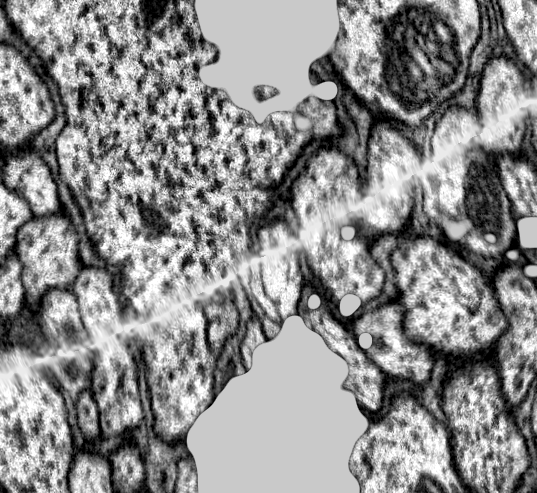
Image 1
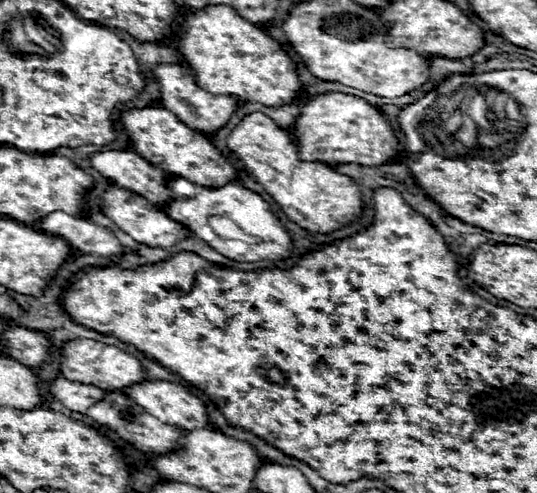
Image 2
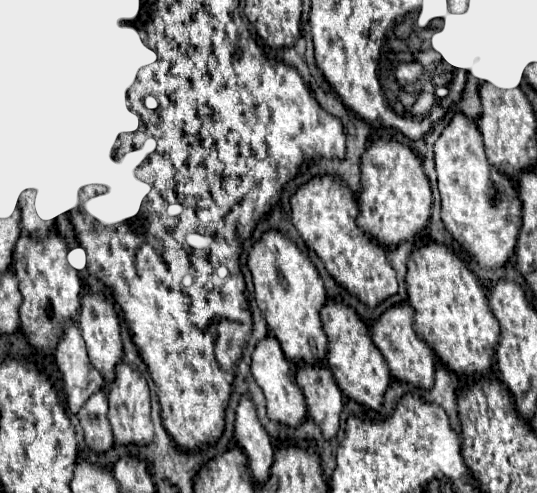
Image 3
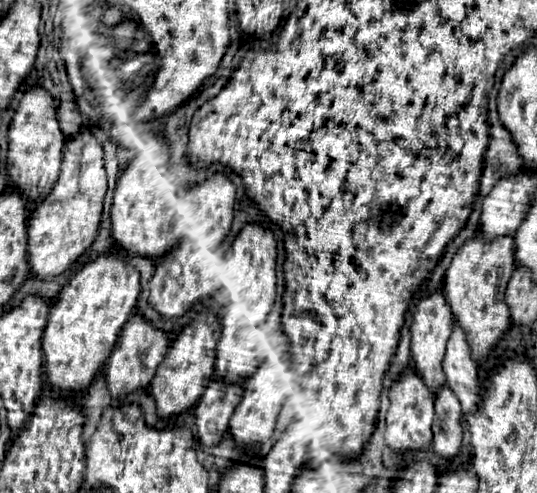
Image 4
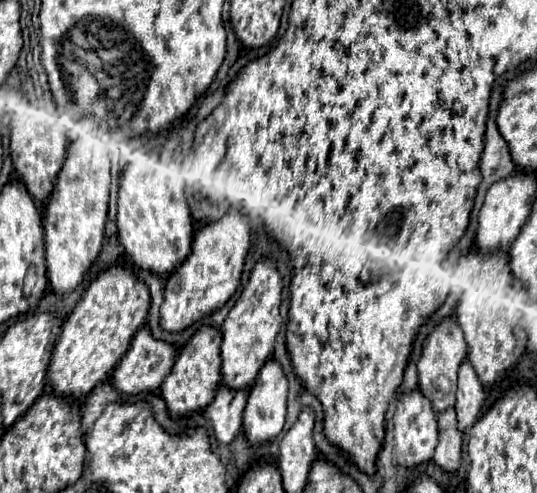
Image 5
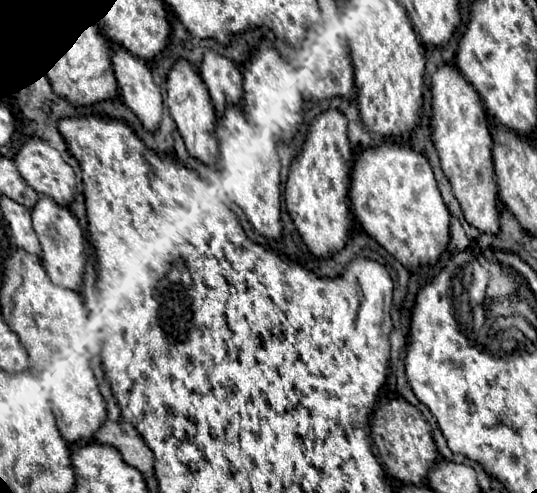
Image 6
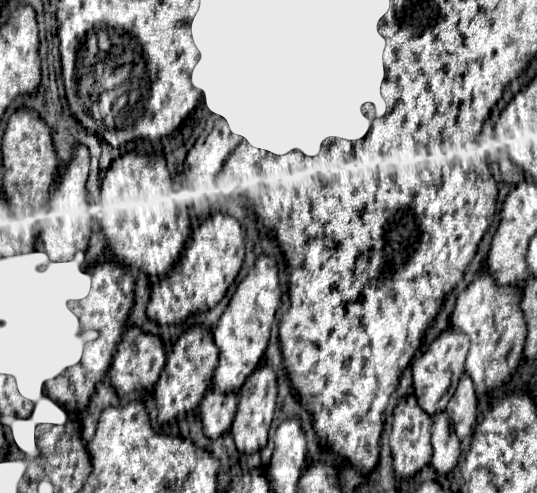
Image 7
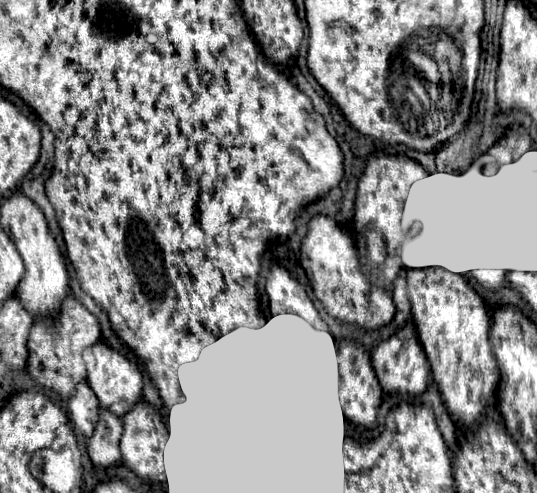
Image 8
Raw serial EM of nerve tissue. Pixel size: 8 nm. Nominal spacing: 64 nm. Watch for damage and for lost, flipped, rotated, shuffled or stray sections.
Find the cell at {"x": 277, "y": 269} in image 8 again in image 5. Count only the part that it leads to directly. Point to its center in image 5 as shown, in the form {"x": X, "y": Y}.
{"x": 249, "y": 331}

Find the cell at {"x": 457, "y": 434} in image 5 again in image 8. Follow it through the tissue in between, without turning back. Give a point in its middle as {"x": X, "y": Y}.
{"x": 102, "y": 446}

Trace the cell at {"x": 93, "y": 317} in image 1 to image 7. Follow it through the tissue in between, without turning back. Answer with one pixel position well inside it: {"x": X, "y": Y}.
{"x": 436, "y": 376}

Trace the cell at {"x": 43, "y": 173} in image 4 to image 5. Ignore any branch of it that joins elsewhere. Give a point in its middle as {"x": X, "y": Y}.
{"x": 39, "y": 141}

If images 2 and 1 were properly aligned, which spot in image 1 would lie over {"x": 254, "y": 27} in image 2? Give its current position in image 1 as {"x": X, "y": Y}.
{"x": 492, "y": 292}

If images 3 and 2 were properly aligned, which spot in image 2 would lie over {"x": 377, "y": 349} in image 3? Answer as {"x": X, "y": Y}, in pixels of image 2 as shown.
{"x": 182, "y": 124}

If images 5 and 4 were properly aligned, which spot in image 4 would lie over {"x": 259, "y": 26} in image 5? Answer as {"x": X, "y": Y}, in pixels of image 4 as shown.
{"x": 264, "y": 19}

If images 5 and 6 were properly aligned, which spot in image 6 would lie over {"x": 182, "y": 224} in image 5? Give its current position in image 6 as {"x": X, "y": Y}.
{"x": 375, "y": 223}

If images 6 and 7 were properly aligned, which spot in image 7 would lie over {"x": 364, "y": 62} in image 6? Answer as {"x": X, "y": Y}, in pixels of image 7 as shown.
{"x": 104, "y": 340}

